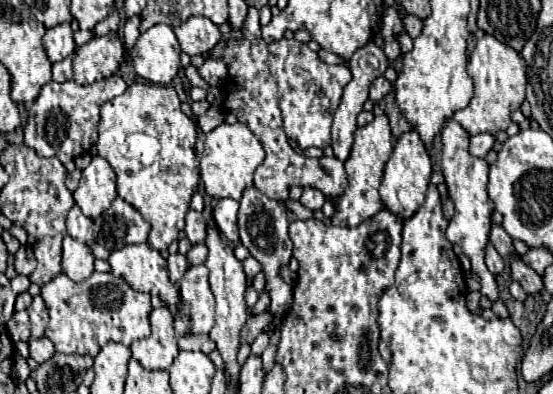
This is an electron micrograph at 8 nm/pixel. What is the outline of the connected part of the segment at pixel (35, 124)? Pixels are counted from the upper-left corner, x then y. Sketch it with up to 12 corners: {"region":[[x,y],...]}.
{"region":[[47,83],[25,145],[63,163],[97,141],[101,105],[127,85]]}

